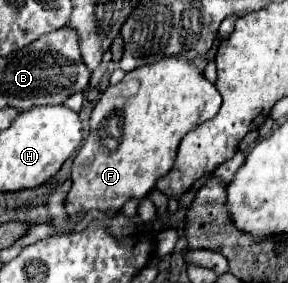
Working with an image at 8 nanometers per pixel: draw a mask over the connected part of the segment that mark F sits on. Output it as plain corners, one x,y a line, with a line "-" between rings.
166,56
154,64
146,64
146,66
140,66
140,68
134,68
132,72
128,72
120,84
116,86
108,86
108,90
102,94
102,98
98,100
98,104
94,106
92,110
92,116
90,116
90,136
86,138
84,146
80,148
80,152
76,154
74,158
74,164
72,164
72,188
68,192
68,198
66,198
66,212
68,214
76,214
80,210
120,210
124,206
124,202
128,198
144,198
156,184
156,180
164,174
168,174
168,170
172,168
174,164
174,158
176,158
176,150
178,150
178,144
180,140
184,138
184,134
188,134
190,130
194,130
198,124
210,120
218,110
220,110
220,104
222,104
222,98
220,98
220,92
216,90
216,86
212,82
208,82
202,74
202,70
196,68
194,60
184,60
182,56

